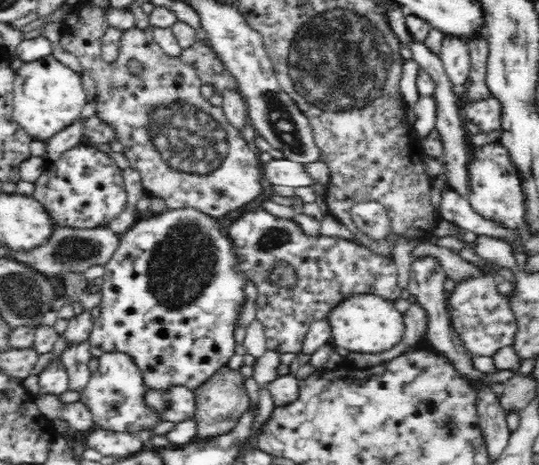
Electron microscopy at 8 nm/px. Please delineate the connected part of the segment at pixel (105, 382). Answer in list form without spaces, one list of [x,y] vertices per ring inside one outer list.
[[[118,348],[103,351],[99,357],[100,367],[92,373],[89,383],[84,387],[80,401],[84,401],[93,410],[95,427],[114,429],[115,431],[132,431],[139,433],[143,427],[152,428],[158,418],[144,408],[142,395],[147,390],[143,381],[141,368],[134,356]]]

